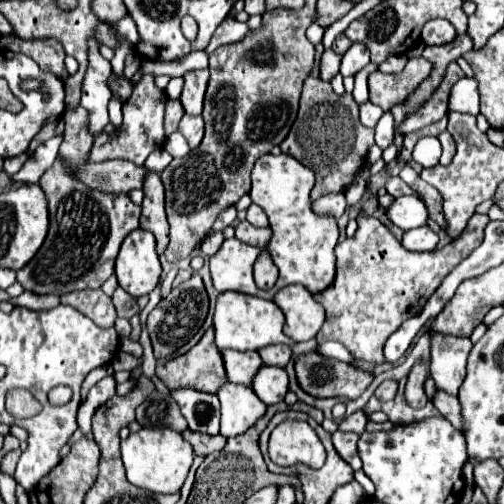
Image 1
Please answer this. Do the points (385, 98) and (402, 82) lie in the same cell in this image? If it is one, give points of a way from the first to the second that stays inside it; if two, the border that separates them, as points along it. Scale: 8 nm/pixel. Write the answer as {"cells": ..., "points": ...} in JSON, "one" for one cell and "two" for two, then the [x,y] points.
{"cells":"one","points":[[393,91]]}

